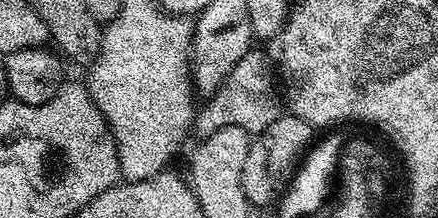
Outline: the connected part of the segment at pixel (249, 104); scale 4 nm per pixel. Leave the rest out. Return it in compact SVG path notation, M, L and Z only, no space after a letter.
M259 48L248 50L201 110L199 107L193 121L195 137L205 138L225 126L242 128L253 136L260 134L282 113L282 98L277 85L276 88L274 86L274 80L276 74L269 58Z

